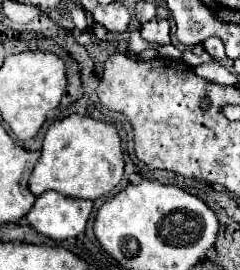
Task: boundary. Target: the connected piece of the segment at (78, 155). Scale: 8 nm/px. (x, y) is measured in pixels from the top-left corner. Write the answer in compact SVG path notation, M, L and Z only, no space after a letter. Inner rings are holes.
M69 115L55 121L43 139L41 157L29 177L29 189L37 197L43 191L57 191L73 199L99 199L113 191L123 177L121 139L113 125L85 115Z

